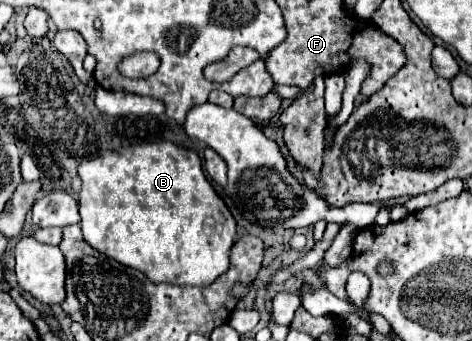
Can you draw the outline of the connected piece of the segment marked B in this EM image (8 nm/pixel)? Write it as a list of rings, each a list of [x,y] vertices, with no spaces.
[[[170,141],[139,142],[119,151],[105,151],[79,164],[83,182],[79,192],[79,214],[83,238],[99,252],[123,266],[141,270],[151,282],[207,286],[229,268],[229,252],[235,238],[235,220],[201,170],[195,150]]]

